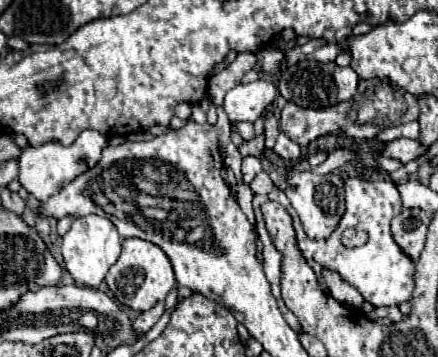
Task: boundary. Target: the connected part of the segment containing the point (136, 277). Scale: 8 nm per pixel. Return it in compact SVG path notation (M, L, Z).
M126 239L118 261L106 275L106 283L120 303L134 311L148 311L152 305L156 305L156 301L168 295L168 291L176 285L176 277L168 255L158 245L144 239Z

